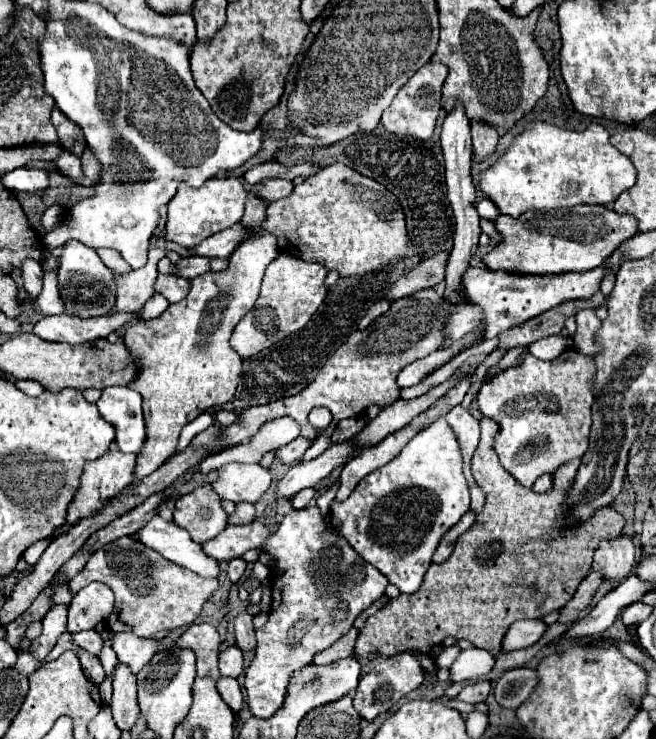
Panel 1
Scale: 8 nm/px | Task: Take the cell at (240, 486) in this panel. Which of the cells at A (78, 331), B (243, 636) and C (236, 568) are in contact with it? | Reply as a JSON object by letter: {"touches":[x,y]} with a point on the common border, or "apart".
{"A":"apart","B":"apart","C":"apart"}

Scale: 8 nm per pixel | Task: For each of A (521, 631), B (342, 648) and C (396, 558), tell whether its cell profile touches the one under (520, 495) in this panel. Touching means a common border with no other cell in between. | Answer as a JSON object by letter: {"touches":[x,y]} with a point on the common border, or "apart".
{"A":{"touches":[512,624]},"B":{"touches":[355,643]},"C":{"touches":[420,585]}}

